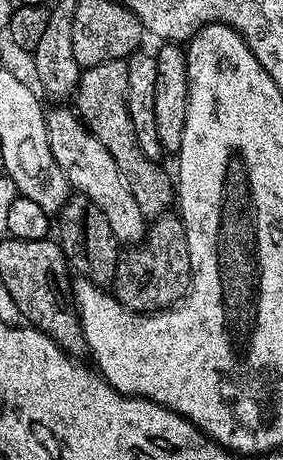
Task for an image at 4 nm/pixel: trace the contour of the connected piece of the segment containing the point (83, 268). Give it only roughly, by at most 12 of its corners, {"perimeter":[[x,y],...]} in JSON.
{"perimeter":[[73,195],[57,219],[58,242],[82,280],[107,287],[121,243],[100,209]]}

